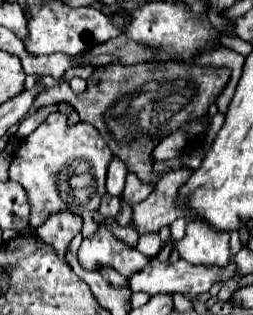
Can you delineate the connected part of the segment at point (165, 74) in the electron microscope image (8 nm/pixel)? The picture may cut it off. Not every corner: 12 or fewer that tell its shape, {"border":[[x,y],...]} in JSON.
{"border":[[108,64],[72,104],[130,172],[152,182],[152,148],[202,118],[228,68]]}

